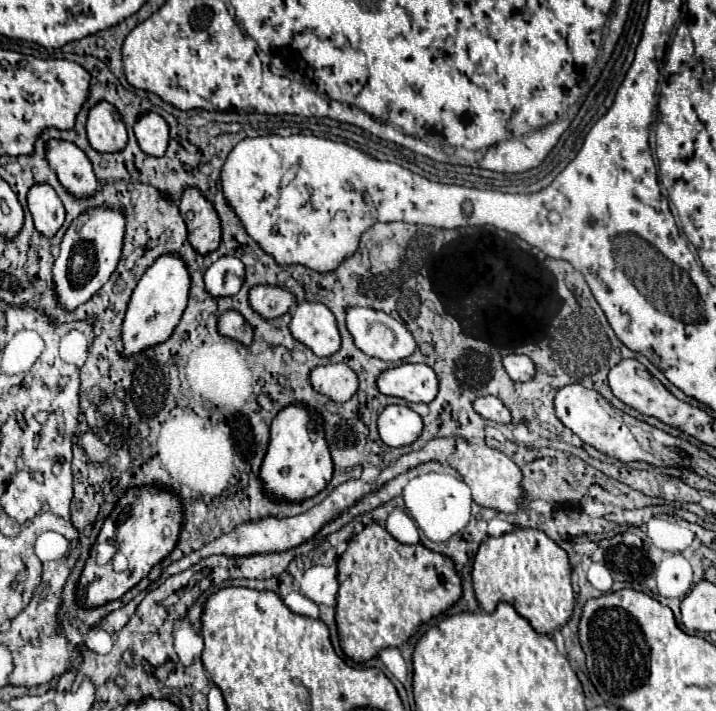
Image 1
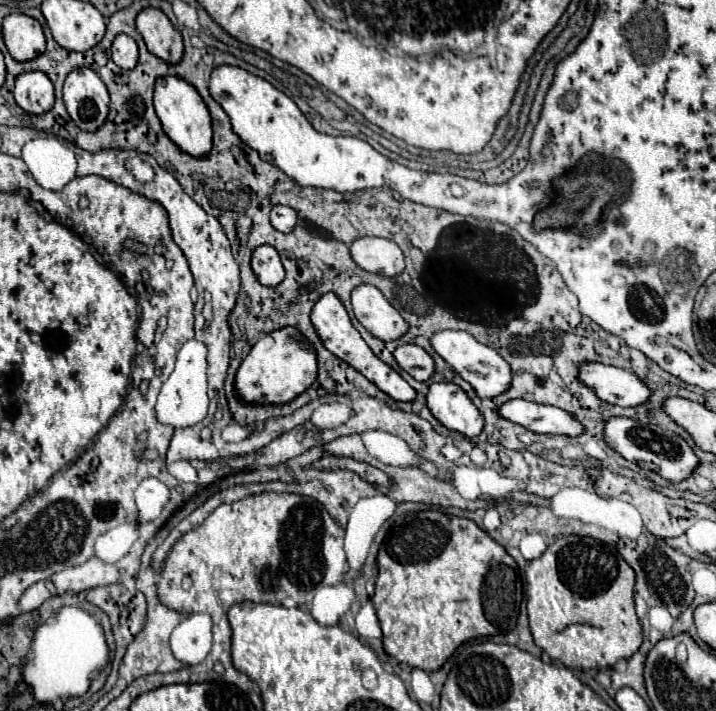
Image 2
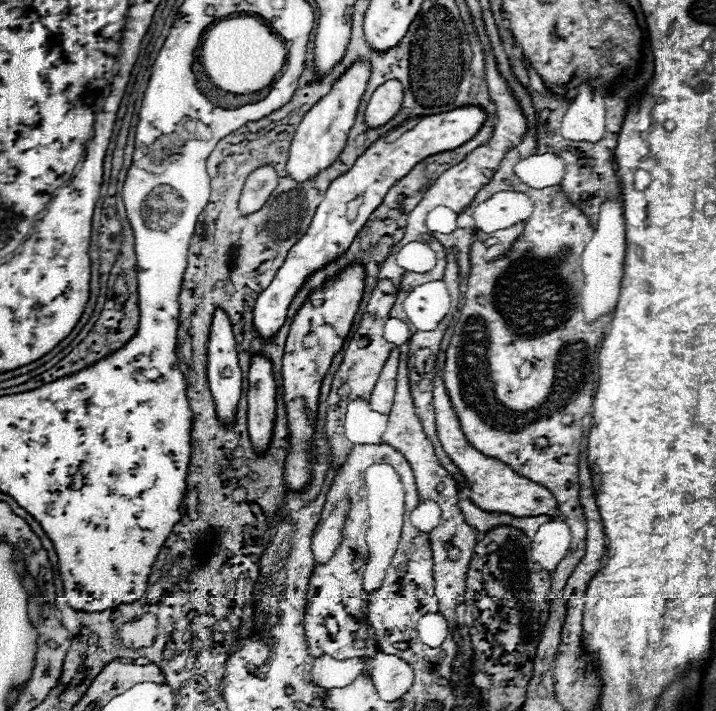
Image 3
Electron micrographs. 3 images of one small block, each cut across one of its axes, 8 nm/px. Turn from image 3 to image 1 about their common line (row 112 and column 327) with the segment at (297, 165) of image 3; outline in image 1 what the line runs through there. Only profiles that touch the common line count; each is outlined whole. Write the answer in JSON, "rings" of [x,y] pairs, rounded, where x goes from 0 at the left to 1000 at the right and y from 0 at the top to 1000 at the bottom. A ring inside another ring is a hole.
{"rings":[[[419,425],[408,442],[405,467],[441,501],[464,501],[475,492],[475,467],[464,436],[450,425]]]}

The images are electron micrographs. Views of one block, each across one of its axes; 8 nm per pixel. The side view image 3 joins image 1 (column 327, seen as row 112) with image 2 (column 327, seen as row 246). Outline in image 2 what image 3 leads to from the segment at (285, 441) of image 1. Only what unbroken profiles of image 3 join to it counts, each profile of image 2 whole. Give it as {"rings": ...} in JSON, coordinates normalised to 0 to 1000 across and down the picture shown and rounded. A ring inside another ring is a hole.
{"rings":[[[455,411],[453,416],[447,416],[436,433],[436,456],[444,467],[444,473],[450,475],[453,487],[469,498],[472,504],[478,504],[480,509],[486,509],[492,518],[497,518],[500,523],[506,523],[517,537],[522,537],[534,551],[539,551],[542,557],[547,557],[550,563],[559,563],[559,565],[575,565],[581,560],[581,549],[550,520],[545,518],[542,512],[536,512],[520,492],[517,487],[506,478],[503,467],[492,459],[489,447],[486,447],[486,439],[480,433],[480,428],[472,422],[469,414],[464,411]]]}

